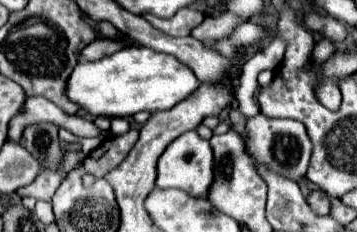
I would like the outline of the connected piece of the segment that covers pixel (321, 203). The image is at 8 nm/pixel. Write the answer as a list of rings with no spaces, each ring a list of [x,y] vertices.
[[[311,192],[309,196],[307,196],[307,202],[309,202],[309,208],[313,210],[313,212],[317,212],[319,216],[323,216],[323,214],[327,214],[329,212],[329,198],[327,198],[327,194],[325,192]]]

